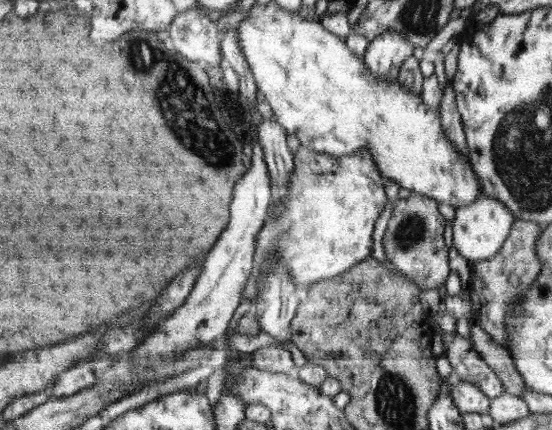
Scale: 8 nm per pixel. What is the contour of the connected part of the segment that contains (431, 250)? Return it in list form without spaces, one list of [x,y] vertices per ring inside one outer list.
[[[410,195],[398,200],[382,239],[386,257],[399,272],[416,282],[420,289],[439,290],[450,277],[450,257],[444,239],[446,219],[438,211],[438,202],[428,196]]]

